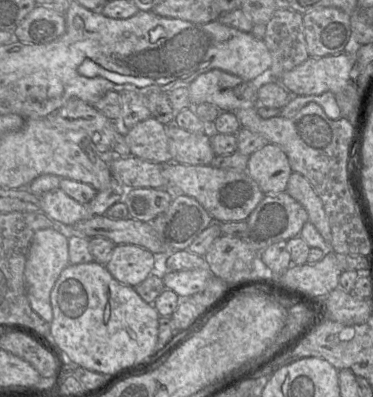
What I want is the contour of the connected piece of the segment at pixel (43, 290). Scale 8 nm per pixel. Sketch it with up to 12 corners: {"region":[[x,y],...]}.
{"region":[[58,228],[34,233],[25,280],[31,308],[53,319],[51,290],[70,264]]}

